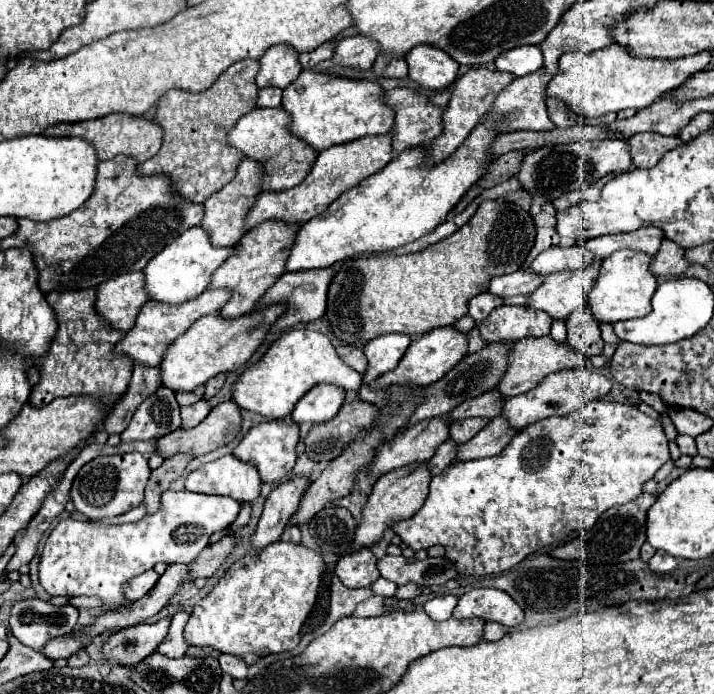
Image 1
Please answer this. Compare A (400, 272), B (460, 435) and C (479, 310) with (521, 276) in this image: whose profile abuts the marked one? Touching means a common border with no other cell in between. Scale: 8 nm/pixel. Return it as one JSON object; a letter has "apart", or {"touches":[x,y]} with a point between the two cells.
{"A":{"touches":[500,275]},"B":"apart","C":{"touches":[495,294]}}

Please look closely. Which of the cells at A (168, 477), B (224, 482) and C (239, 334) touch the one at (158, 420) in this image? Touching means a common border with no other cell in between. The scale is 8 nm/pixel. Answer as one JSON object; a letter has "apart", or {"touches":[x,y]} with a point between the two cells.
{"A":"apart","B":"apart","C":{"touches":[168,387]}}

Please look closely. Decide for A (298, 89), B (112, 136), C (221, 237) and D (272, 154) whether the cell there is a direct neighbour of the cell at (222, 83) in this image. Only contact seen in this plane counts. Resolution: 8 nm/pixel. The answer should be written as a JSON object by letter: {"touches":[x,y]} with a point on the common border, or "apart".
{"A":"apart","B":{"touches":[161,142]},"C":{"touches":[227,182]},"D":{"touches":[232,127]}}

